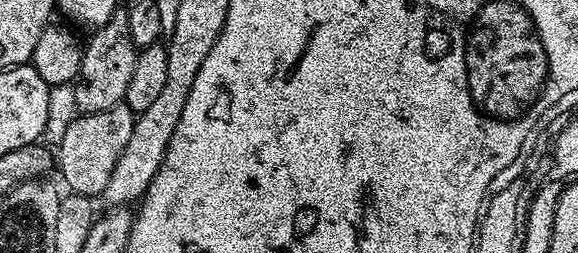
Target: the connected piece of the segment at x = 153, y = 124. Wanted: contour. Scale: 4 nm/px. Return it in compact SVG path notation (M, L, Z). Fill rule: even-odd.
M173 51L173 59L167 57L167 82L163 94L134 118L131 141L127 141L127 149L123 149L119 161L115 161L111 181L107 181L103 199L110 208L136 204L151 185L155 173L159 173L171 133L175 133L175 125L179 125L183 105L187 105L187 93L191 93L191 85L195 85L195 73L199 73L199 65L203 65L206 57L205 51Z

